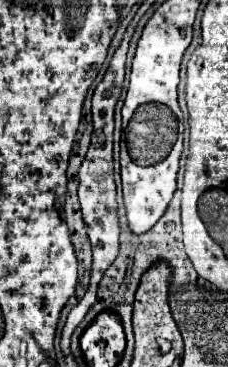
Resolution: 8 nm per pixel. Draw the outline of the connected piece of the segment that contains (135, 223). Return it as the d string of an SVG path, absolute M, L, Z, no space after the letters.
M177 137L171 143L171 151L161 159L161 163L155 165L147 165L141 167L137 163L133 163L133 159L129 157L125 139L123 139L123 151L121 151L121 181L123 181L123 203L125 203L125 215L127 215L127 223L129 229L137 235L147 233L165 213L167 203L173 197L175 191L175 179L177 179L177 169L179 169L179 155L181 155L181 139Z

